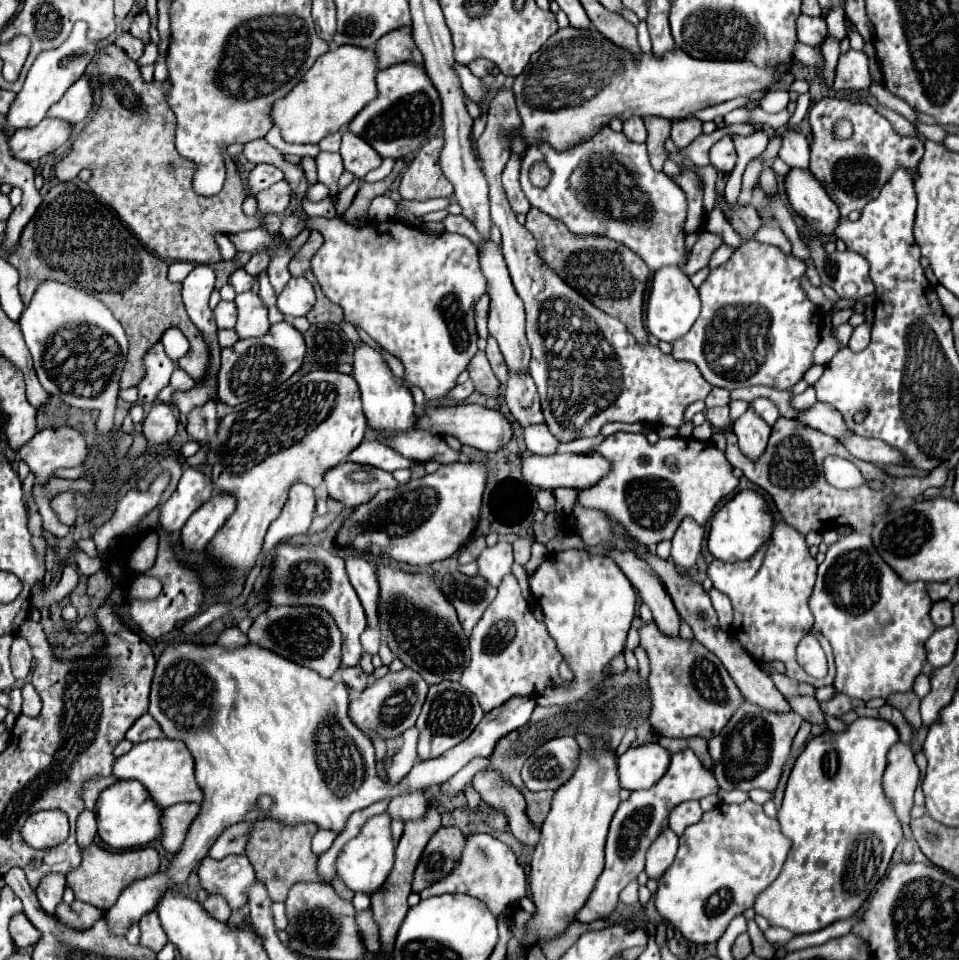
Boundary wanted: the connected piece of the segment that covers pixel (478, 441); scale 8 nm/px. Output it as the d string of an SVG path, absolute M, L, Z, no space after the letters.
M464 403L464 405L454 405L454 407L428 407L424 415L416 421L416 425L432 433L440 433L440 435L450 433L458 437L460 443L476 447L486 453L500 451L514 437L512 423L498 409L488 409L482 405L474 405L474 403Z

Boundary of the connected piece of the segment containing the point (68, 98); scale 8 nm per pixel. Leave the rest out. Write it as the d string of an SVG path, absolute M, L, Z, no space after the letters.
M84 75L64 93L60 103L52 105L52 109L48 111L48 117L58 117L68 121L70 125L76 125L88 117L88 113L92 111L92 105L94 105L94 97L92 97L90 77Z

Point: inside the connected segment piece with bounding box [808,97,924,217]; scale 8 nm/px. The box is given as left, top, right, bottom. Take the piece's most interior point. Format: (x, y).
(853, 170)

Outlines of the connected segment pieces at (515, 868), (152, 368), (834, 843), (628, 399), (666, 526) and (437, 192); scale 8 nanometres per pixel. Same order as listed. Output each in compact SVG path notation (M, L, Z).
M488 833L470 835L466 843L468 845L464 849L464 859L460 861L460 865L448 877L436 881L436 885L424 889L420 897L428 899L428 897L444 895L444 893L466 893L484 901L492 909L492 913L498 917L502 909L512 907L520 897L526 895L524 869L518 865L512 849Z
M156 343L144 357L146 375L138 385L138 403L152 403L160 389L170 383L170 375L174 371L174 361L166 355L164 345Z
M858 717L846 733L812 737L796 759L788 777L784 803L778 811L778 823L782 833L792 841L792 847L778 879L764 889L754 903L754 911L766 917L772 927L784 927L794 935L814 933L840 919L852 917L870 899L872 889L888 871L896 845L902 841L902 825L892 803L884 797L882 787L886 753L896 741L898 731L888 721Z
M500 89L498 95L490 101L488 123L476 145L480 153L478 157L480 167L490 185L492 221L502 231L502 253L510 269L514 289L526 307L526 339L532 349L530 375L538 387L544 421L550 433L560 443L568 443L578 437L596 437L606 423L616 423L616 421L680 427L684 421L684 409L698 399L706 399L706 395L712 389L700 375L698 367L686 361L676 361L674 357L662 353L656 345L640 345L638 341L634 341L632 333L628 333L624 323L596 309L588 299L584 299L580 293L568 287L566 281L556 271L548 269L548 265L542 263L536 251L536 239L528 233L524 225L516 221L516 213L510 209L506 193L502 189L500 173L510 157L510 135L518 131L520 125L522 121L516 111L512 91Z
M614 433L604 439L604 443L598 445L594 451L604 455L612 463L612 469L596 483L596 487L580 491L580 503L584 507L602 509L646 547L658 545L660 541L670 541L684 517L692 517L704 527L714 515L716 505L738 487L738 477L732 475L732 465L712 441L670 437L660 439L656 445L650 445L646 441L646 435L642 433Z
M442 137L430 139L410 163L406 173L400 179L398 193L402 199L426 201L432 197L450 197L452 183L442 175L438 165L438 155L442 149Z

